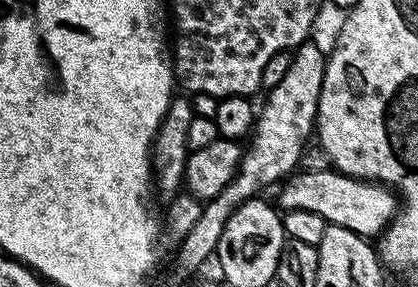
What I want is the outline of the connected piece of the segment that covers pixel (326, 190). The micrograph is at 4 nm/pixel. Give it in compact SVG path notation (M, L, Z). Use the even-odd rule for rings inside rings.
M333 169L324 173L308 173L299 170L297 173L291 174L281 184L280 188L282 188L282 192L279 193L278 199L276 198L276 203L283 212L308 209L308 213L317 213L319 217L324 217L324 221L329 226L343 227L363 237L381 235L386 226L394 220L400 206L395 192L391 188L380 183L371 183L368 179L354 179L351 175L344 175L342 172Z

